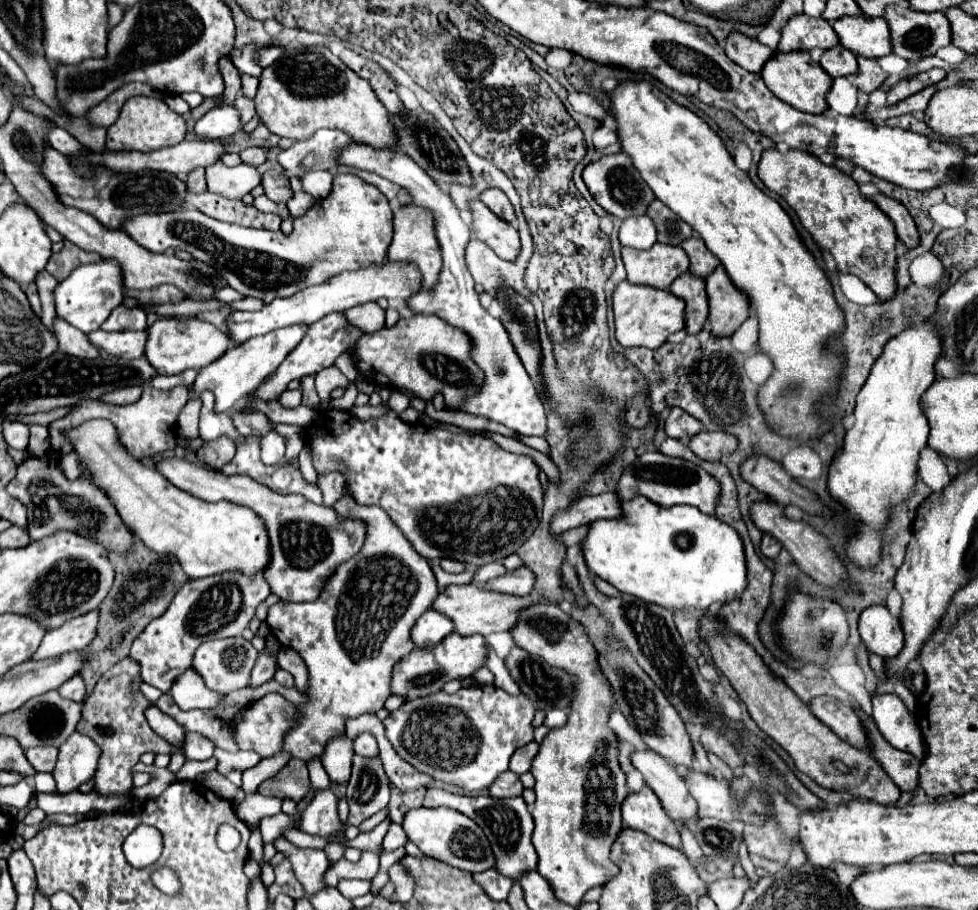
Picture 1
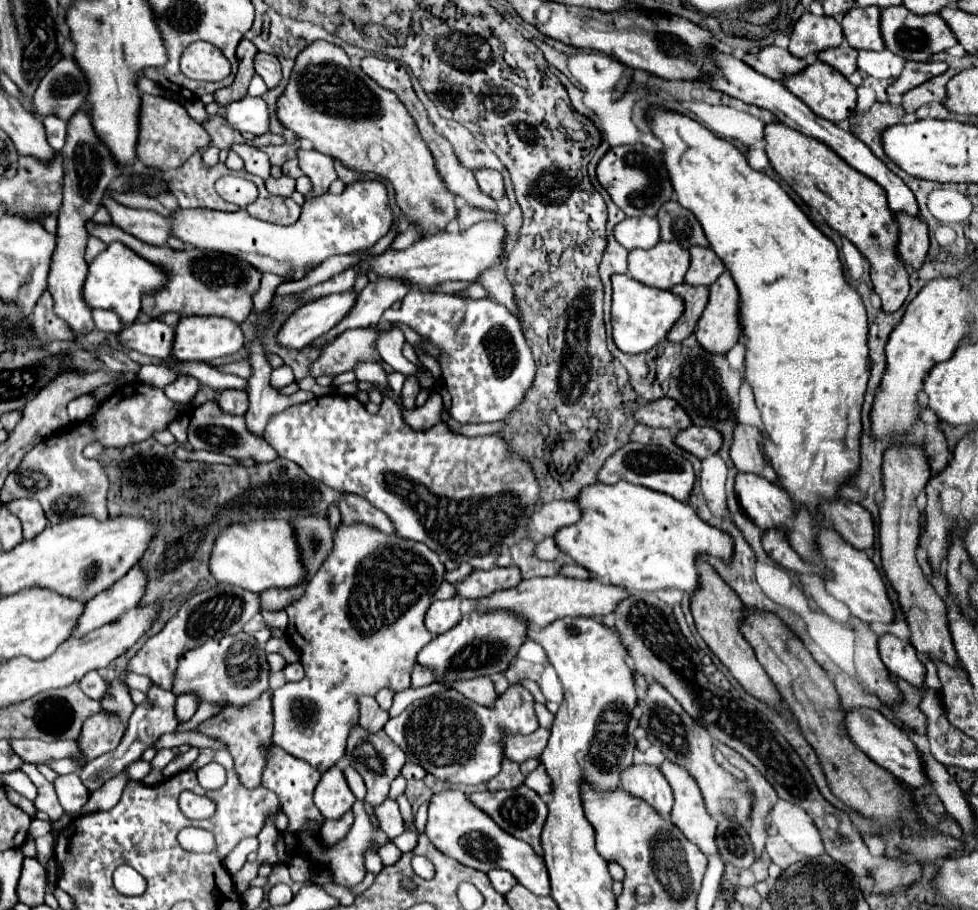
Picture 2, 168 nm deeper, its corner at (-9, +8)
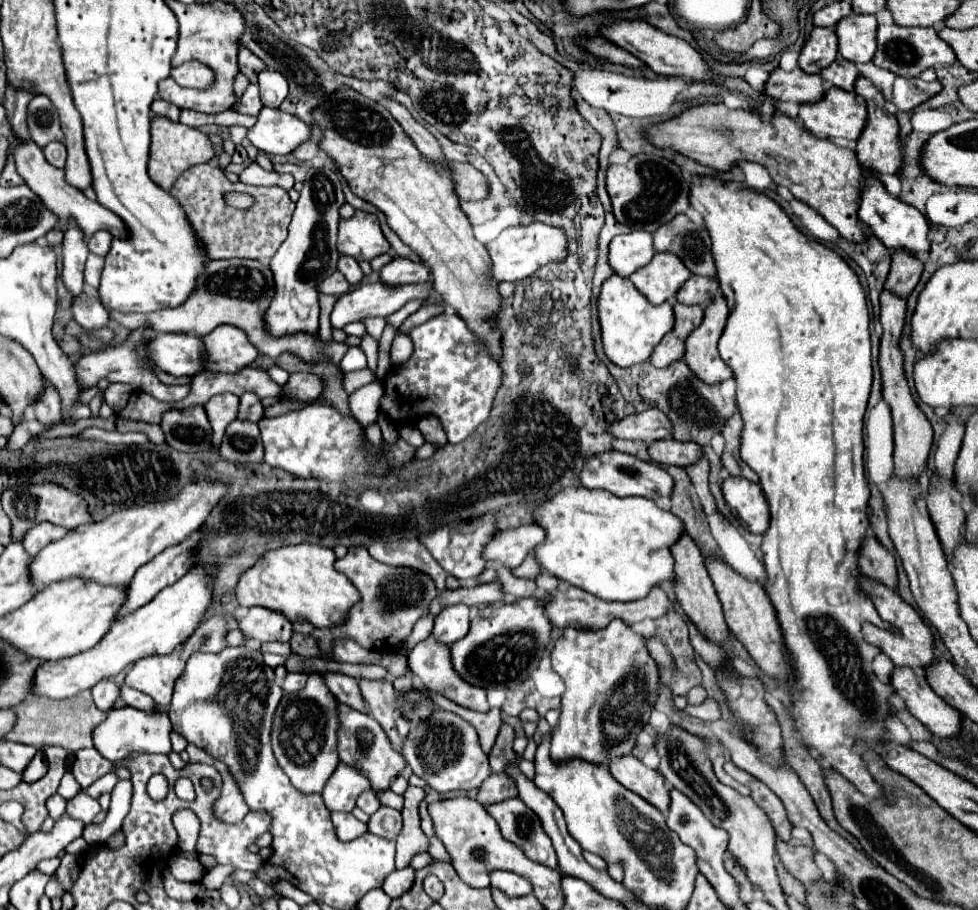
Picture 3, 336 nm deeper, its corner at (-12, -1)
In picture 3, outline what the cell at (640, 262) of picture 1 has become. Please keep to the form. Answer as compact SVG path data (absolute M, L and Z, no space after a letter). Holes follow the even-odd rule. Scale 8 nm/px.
M656 253L646 267L630 275L630 281L650 303L660 305L670 301L690 275L692 273L684 269L684 263L674 253Z

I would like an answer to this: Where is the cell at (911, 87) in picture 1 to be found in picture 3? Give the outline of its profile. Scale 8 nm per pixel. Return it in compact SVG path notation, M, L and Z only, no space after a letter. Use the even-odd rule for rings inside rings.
M896 77L892 101L900 111L912 111L916 105L924 103L926 99L936 95L940 89L942 89L942 85L940 85L938 79L932 81L932 83L926 83L918 77L914 77L914 79Z

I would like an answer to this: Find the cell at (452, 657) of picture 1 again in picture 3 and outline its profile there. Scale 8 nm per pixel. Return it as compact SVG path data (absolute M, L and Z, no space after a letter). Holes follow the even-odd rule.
M524 597L516 603L504 603L500 607L484 607L478 617L472 619L470 631L464 639L450 645L452 667L456 673L478 687L514 687L530 677L544 657L546 639L552 625L544 615L544 601L536 597Z

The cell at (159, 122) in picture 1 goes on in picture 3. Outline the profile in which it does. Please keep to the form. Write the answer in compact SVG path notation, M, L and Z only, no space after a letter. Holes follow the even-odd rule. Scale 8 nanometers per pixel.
M158 115L152 117L152 145L150 145L148 175L164 191L170 191L178 175L184 173L188 167L198 165L198 163L208 163L214 155L216 151L202 131L188 127L180 121L168 121L166 117L158 117Z

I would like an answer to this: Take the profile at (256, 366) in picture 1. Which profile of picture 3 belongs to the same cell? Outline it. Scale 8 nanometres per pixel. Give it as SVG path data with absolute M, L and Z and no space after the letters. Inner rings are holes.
M378 281L360 285L338 297L330 313L330 323L334 329L344 329L348 323L364 321L368 317L388 317L404 307L410 299L426 299L430 289L432 283L404 285L398 289L380 285Z

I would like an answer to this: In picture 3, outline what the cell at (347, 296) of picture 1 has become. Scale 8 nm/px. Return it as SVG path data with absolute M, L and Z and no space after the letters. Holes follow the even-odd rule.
M530 223L530 225L516 225L506 227L494 241L486 243L486 249L492 259L492 273L488 275L494 281L522 281L530 277L538 267L550 261L562 261L566 257L566 237L560 229L544 225L544 223Z

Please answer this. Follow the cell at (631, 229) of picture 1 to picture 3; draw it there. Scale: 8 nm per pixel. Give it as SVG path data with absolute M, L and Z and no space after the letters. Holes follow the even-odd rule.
M630 231L618 235L610 241L610 265L616 275L632 275L636 269L648 265L656 249L652 245L652 235L648 231Z

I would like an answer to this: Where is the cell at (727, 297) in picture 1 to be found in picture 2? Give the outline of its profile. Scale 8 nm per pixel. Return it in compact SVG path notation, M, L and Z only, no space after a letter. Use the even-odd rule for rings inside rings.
M725 270L717 278L717 282L709 286L709 304L705 306L705 310L697 322L695 338L705 352L727 354L735 346L735 342L739 340L739 334L741 334L741 328L739 328L739 292L733 284L733 278Z

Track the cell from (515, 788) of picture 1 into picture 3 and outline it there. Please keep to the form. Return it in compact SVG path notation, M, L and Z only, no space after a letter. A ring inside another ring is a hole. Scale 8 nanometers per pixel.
M508 773L490 775L484 781L484 785L478 789L478 801L482 805L500 803L510 797L518 797L518 789L516 789L516 783L512 781L512 777L508 777Z

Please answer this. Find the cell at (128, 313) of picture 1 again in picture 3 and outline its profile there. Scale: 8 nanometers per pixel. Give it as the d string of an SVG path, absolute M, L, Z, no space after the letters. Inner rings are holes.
M82 293L80 297L74 299L72 303L72 315L76 319L76 323L86 329L86 331L96 331L102 327L108 327L110 323L110 315L108 311L102 307L98 297L90 297L86 293Z

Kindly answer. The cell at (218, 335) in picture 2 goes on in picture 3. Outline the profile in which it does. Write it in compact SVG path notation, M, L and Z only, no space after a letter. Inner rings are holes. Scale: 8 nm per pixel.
M218 325L202 341L202 365L206 371L240 371L258 357L258 349L246 339L242 329L232 325Z

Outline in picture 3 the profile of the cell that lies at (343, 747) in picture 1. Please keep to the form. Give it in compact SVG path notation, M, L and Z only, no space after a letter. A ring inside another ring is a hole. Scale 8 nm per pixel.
M368 789L368 791L364 791L364 793L360 793L360 797L358 797L358 801L356 801L356 805L364 811L364 813L368 813L368 815L372 815L378 807L380 807L380 801L378 801L378 797Z

